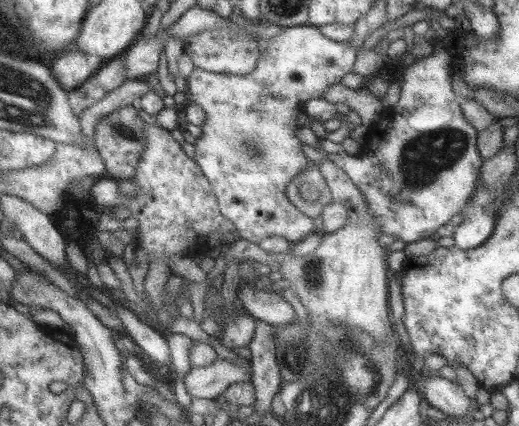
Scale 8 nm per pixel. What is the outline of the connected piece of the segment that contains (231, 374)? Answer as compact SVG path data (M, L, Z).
M217 359L204 367L190 367L183 378L185 389L193 398L216 399L233 382L249 381L251 371L225 359Z

